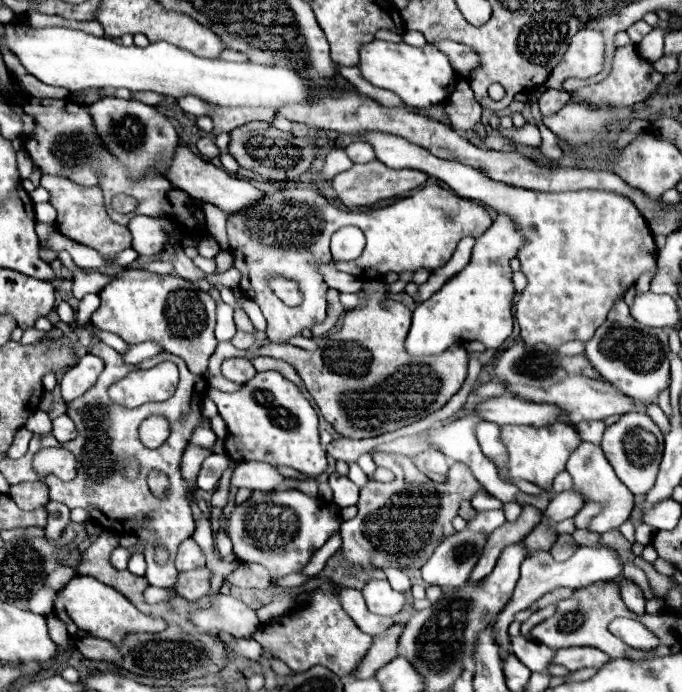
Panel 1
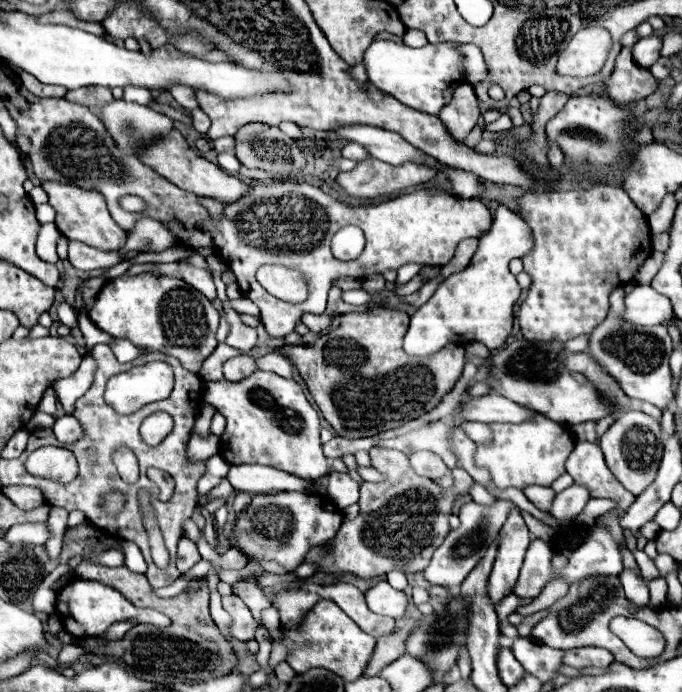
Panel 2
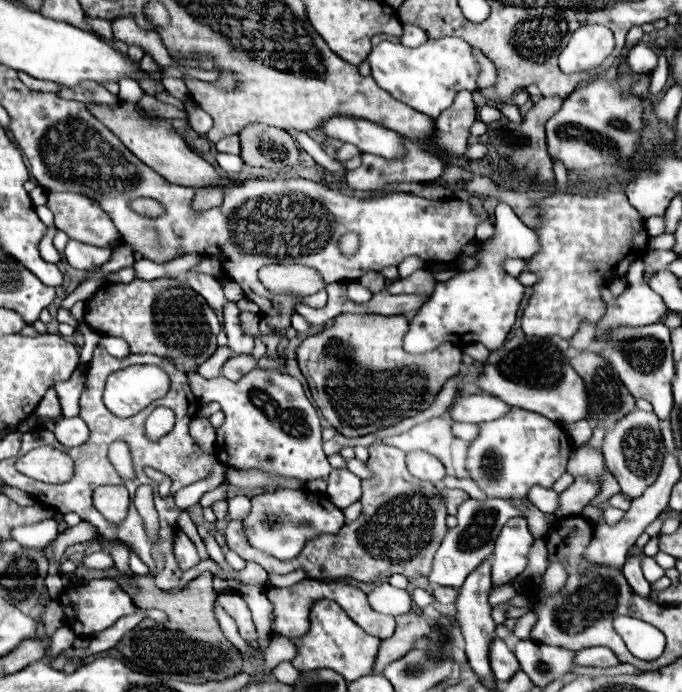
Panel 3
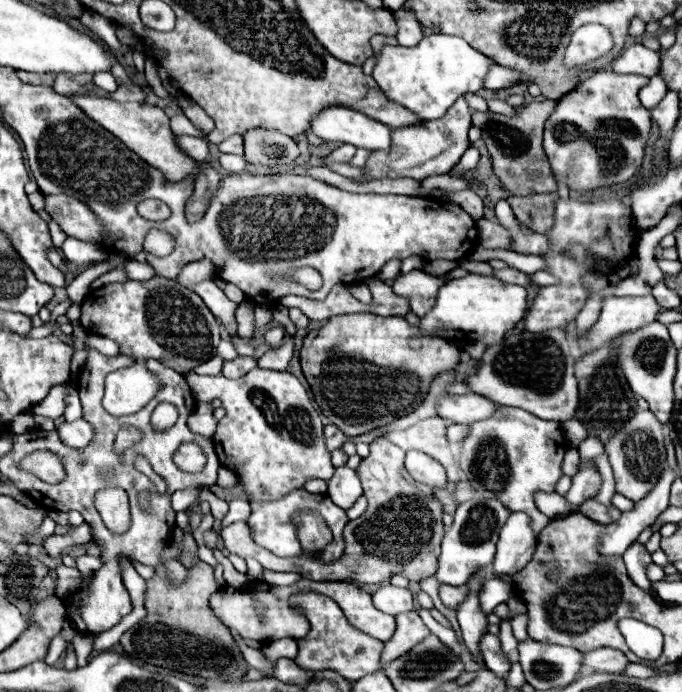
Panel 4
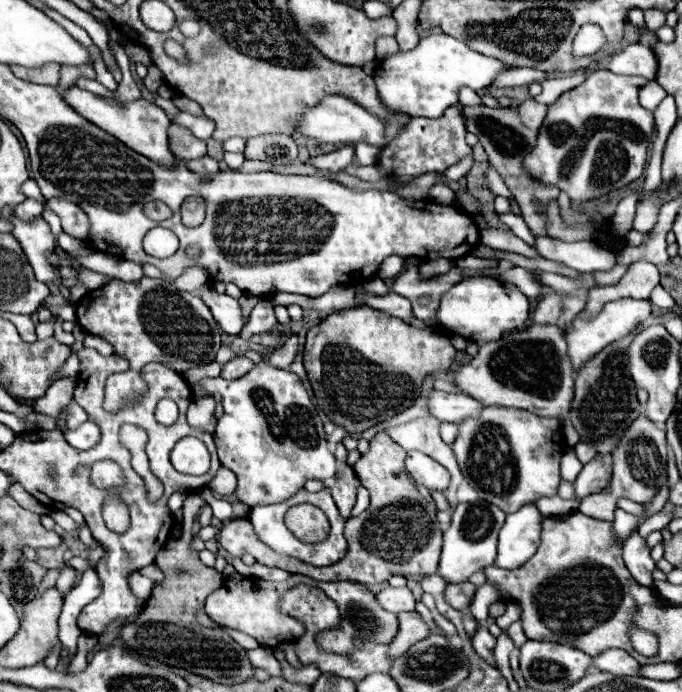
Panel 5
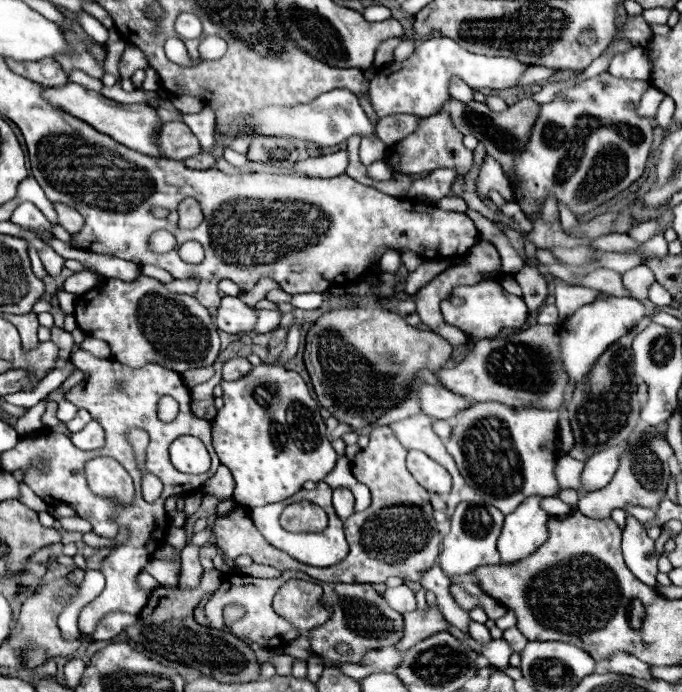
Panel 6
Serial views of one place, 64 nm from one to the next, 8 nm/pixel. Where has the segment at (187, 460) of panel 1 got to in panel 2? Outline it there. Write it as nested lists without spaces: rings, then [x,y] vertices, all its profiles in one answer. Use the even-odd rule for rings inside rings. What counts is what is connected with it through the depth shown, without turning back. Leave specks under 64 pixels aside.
[[[192,434],[190,442],[188,442],[188,460],[194,462],[202,462],[210,456],[218,454],[218,436],[210,436],[210,438],[200,438],[196,434]]]

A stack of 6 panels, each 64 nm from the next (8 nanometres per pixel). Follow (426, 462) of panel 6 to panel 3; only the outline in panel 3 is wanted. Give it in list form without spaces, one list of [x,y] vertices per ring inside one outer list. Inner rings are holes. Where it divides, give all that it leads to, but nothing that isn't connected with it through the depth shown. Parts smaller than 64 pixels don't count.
[[[422,450],[406,454],[406,464],[408,464],[408,470],[412,472],[412,476],[416,476],[420,480],[428,480],[428,482],[436,484],[446,476],[442,462],[436,456],[422,452]]]

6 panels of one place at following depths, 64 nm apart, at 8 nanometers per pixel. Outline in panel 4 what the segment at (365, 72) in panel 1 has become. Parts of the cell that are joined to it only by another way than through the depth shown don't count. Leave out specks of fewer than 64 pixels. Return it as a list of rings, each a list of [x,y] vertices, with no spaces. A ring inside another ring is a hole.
[[[448,34],[426,36],[414,48],[384,46],[382,52],[374,54],[374,58],[376,64],[372,76],[382,88],[382,92],[390,100],[412,110],[414,114],[424,116],[424,120],[444,116],[460,94],[480,90],[488,74],[488,66],[494,62],[470,48],[466,40]]]

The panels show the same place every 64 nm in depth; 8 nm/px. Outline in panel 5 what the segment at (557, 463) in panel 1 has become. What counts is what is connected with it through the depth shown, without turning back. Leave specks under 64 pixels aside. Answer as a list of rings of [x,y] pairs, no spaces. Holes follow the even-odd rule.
[[[486,406],[480,418],[464,420],[452,444],[458,466],[480,498],[498,504],[506,514],[534,504],[542,496],[554,496],[560,484],[560,458],[566,450],[560,420],[542,420],[518,408]]]

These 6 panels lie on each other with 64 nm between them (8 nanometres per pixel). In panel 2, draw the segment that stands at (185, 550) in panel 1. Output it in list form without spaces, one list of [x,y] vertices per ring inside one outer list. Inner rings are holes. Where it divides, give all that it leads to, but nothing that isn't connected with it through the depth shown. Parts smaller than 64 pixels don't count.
[[[182,538],[182,540],[178,542],[178,560],[176,560],[178,570],[180,570],[180,572],[186,572],[186,570],[190,570],[194,564],[198,564],[200,560],[202,560],[202,558],[200,558],[200,554],[198,554],[196,544],[194,544],[192,540],[188,540],[188,538]]]

